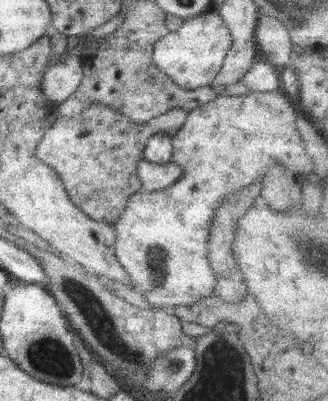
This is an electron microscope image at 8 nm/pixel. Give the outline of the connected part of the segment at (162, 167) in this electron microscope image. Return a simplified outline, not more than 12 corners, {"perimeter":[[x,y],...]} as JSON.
{"perimeter":[[138,161],[143,189],[169,188],[183,170],[173,162]]}

